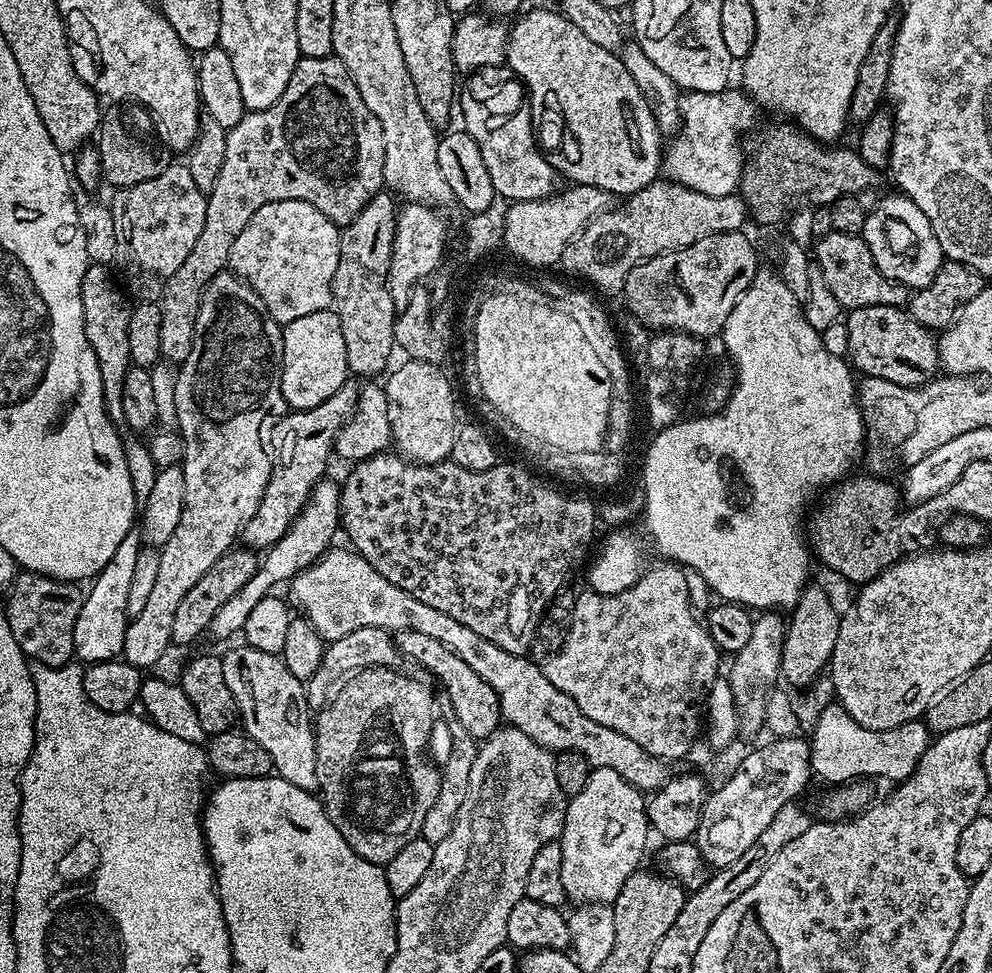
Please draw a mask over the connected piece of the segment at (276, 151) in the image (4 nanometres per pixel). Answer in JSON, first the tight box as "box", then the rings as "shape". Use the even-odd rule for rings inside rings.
{"box":[158,54,384,366],"shape":[[[335,54],[323,56],[322,58],[303,57],[294,66],[294,74],[290,74],[290,82],[286,82],[286,90],[282,90],[282,98],[278,98],[278,102],[274,106],[270,106],[261,112],[245,111],[242,122],[238,122],[238,126],[227,129],[226,158],[222,158],[222,170],[218,170],[218,182],[214,182],[212,189],[206,193],[208,205],[206,206],[206,222],[202,225],[202,234],[198,234],[198,242],[194,242],[194,250],[190,250],[190,255],[186,257],[186,262],[182,262],[182,266],[178,266],[178,270],[174,270],[174,274],[170,274],[170,278],[164,287],[164,292],[158,301],[160,313],[162,314],[161,357],[176,366],[184,363],[186,354],[190,354],[192,335],[194,334],[196,315],[200,309],[202,294],[212,279],[228,268],[228,255],[230,254],[230,246],[234,246],[234,238],[238,238],[238,234],[242,234],[242,226],[246,226],[246,222],[250,222],[250,218],[254,218],[254,214],[258,210],[262,210],[262,206],[279,200],[310,202],[310,206],[322,210],[322,214],[326,214],[326,218],[333,220],[337,226],[345,226],[358,218],[361,210],[384,187],[384,131],[378,122],[378,118],[374,118],[374,114],[370,114],[370,106],[366,106],[366,102],[362,102],[362,94],[358,94],[358,86],[354,82],[350,70],[346,70],[344,63]]]}

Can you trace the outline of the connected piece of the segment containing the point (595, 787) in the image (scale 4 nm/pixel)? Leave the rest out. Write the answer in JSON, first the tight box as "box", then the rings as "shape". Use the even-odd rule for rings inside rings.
{"box":[558,768,650,905],"shape":[[[592,768],[586,779],[586,786],[571,797],[564,819],[564,829],[558,841],[562,850],[562,886],[564,895],[573,905],[611,904],[618,898],[626,878],[641,867],[640,859],[644,856],[644,847],[650,837],[650,825],[646,811],[646,796],[622,774],[609,768]]]}

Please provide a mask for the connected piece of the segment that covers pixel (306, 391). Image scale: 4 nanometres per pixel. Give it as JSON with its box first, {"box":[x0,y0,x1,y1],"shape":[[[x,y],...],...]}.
{"box":[280,307,349,409],"shape":[[[331,307],[306,314],[306,318],[294,318],[294,322],[283,325],[284,353],[280,363],[280,385],[285,405],[289,409],[313,408],[330,394],[337,392],[343,384],[349,383],[345,339],[342,327]]]}

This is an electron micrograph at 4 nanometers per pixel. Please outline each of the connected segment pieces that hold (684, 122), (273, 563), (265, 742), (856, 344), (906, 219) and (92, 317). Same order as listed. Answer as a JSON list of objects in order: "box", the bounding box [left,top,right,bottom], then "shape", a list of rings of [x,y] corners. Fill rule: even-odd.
[{"box":[662,88,758,196],"shape":[[[736,88],[681,95],[680,131],[662,156],[662,168],[669,181],[708,195],[726,196],[739,189],[746,159],[746,152],[739,148],[740,135],[755,122],[758,108],[747,92]]]},{"box":[208,478,341,640],"shape":[[[330,478],[322,479],[312,488],[311,498],[308,499],[307,505],[302,509],[294,523],[291,524],[290,530],[265,551],[261,562],[256,567],[254,577],[250,578],[250,582],[242,590],[238,590],[233,598],[224,603],[221,610],[218,610],[211,620],[208,631],[210,636],[213,635],[220,640],[226,640],[234,634],[239,635],[243,631],[251,611],[264,596],[269,595],[278,584],[282,586],[289,583],[298,573],[309,568],[313,562],[329,551],[341,523],[341,487],[337,481],[334,483],[330,480]]]},{"box":[222,646,320,793],"shape":[[[241,646],[233,652],[223,653],[222,659],[226,686],[232,692],[232,701],[236,704],[242,731],[250,738],[254,738],[254,742],[258,742],[258,746],[262,746],[262,750],[266,750],[266,754],[272,756],[275,775],[281,776],[283,780],[302,790],[315,793],[320,787],[316,773],[316,733],[313,717],[311,715],[308,717],[310,707],[305,681],[290,674],[290,670],[286,670],[284,661],[279,655],[263,652],[257,648]]]},{"box":[846,302,942,388],"shape":[[[885,302],[851,309],[847,316],[846,323],[850,334],[847,359],[857,373],[874,378],[886,378],[886,382],[898,382],[898,386],[907,388],[918,388],[937,379],[942,368],[937,337],[929,329],[923,328],[903,307],[895,308],[891,302]]]},{"box":[862,195,946,290],"shape":[[[895,195],[877,199],[875,208],[868,213],[862,235],[885,281],[897,280],[908,290],[925,288],[934,282],[934,274],[946,257],[926,214],[908,196]]]},{"box":[80,265,132,428],"shape":[[[89,265],[83,276],[80,287],[80,298],[83,306],[83,326],[86,330],[87,341],[98,358],[99,373],[102,374],[103,400],[107,416],[117,428],[126,426],[125,407],[122,406],[125,378],[132,367],[130,358],[129,326],[132,304],[124,298],[125,293],[114,288],[110,271],[105,265]]]}]

